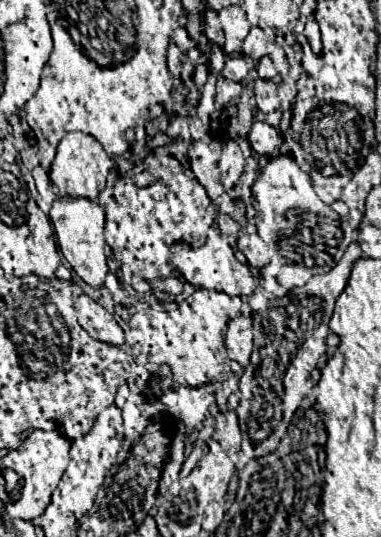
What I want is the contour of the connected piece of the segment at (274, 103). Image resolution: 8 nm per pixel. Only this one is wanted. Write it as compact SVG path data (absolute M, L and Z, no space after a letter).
M258 79L252 85L256 109L260 109L260 111L276 111L276 109L280 109L280 91L278 89L280 89L280 81Z

